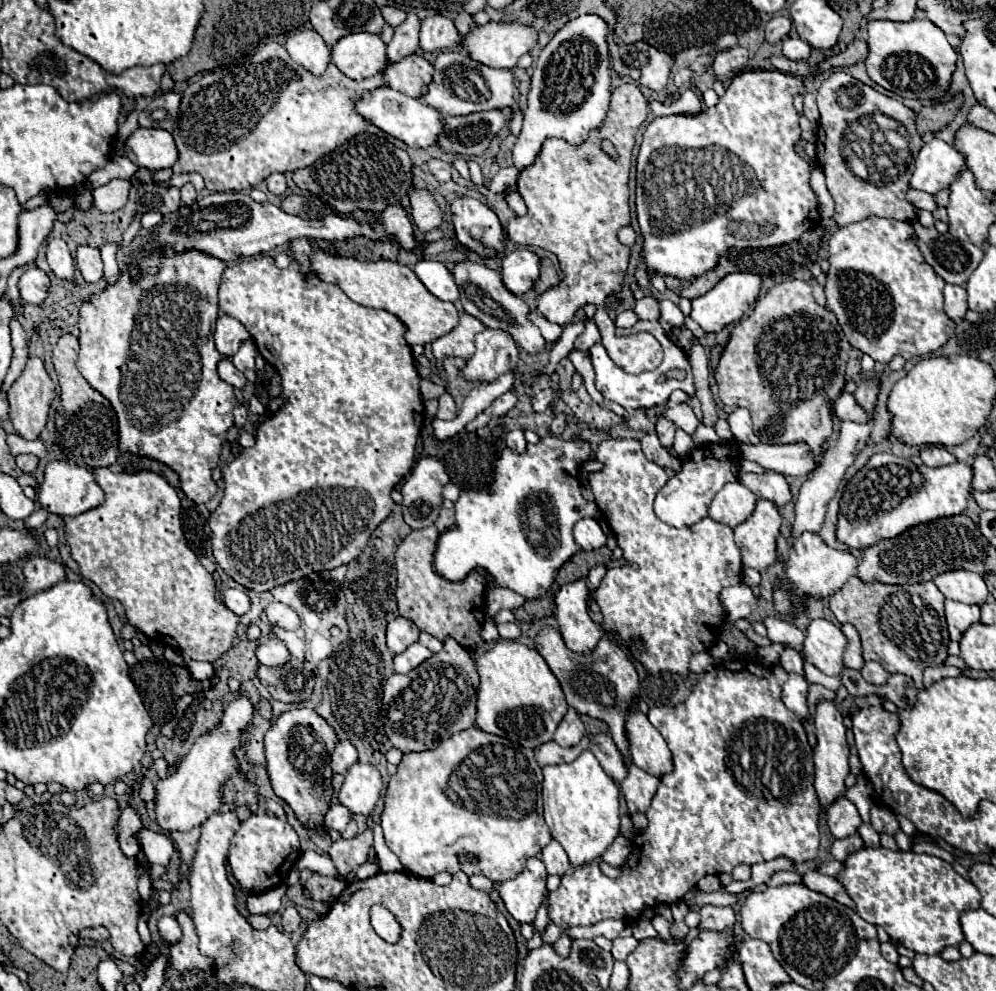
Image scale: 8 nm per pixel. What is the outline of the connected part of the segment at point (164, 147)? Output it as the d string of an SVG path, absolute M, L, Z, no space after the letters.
M136 128L124 144L126 156L148 170L172 168L178 160L178 150L170 132L162 128Z

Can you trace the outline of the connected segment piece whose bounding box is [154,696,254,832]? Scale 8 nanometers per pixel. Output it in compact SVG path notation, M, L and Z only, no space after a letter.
M238 696L230 702L222 716L222 726L218 732L208 732L200 736L190 748L188 756L180 762L174 774L160 780L156 784L156 800L154 800L154 820L166 832L188 832L200 826L212 812L220 808L218 790L224 780L238 766L234 748L240 744L240 730L252 722L252 704L248 698Z

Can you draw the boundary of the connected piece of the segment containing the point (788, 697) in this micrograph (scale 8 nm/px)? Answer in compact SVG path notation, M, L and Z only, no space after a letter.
M790 674L786 684L782 686L782 702L786 704L788 710L798 714L800 718L808 718L808 706L806 706L806 696L808 696L808 682L800 674Z

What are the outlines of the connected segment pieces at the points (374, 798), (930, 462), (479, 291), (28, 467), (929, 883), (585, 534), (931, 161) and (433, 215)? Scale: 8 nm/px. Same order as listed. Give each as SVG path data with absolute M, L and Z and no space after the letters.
M356 762L348 768L342 788L336 798L342 806L346 806L352 814L370 816L374 804L378 802L382 792L382 778L378 770L370 764Z
M922 446L920 448L920 458L926 466L932 466L932 468L956 462L956 458L944 446Z
M466 260L466 262L458 262L454 266L454 278L456 278L456 284L464 288L464 294L460 294L460 300L462 300L466 314L480 318L488 328L494 328L494 330L498 328L498 330L510 332L514 336L516 344L522 346L530 354L536 354L544 348L544 338L542 338L540 330L528 320L528 312L530 312L528 304L524 304L522 298L510 294L504 288L500 272L490 270L482 262L468 262Z
M20 454L20 456L16 456L16 466L20 470L32 474L36 470L36 466L38 466L38 458L32 456L32 454Z
M882 846L862 848L844 860L844 870L836 874L846 894L856 904L856 914L874 926L882 926L892 944L906 946L918 954L940 954L946 946L964 940L960 914L980 906L980 892L954 872L954 868L934 856L914 852L892 852Z
M582 518L574 526L574 540L582 550L596 550L606 544L606 534L594 518Z
M930 140L920 148L914 164L914 174L910 178L910 188L936 194L948 188L960 170L964 170L964 156L946 144L944 140Z
M426 188L424 190L412 190L410 202L412 202L412 212L414 212L414 224L422 232L428 232L432 228L442 226L442 216L440 216L440 210L438 210L430 190L426 190Z

